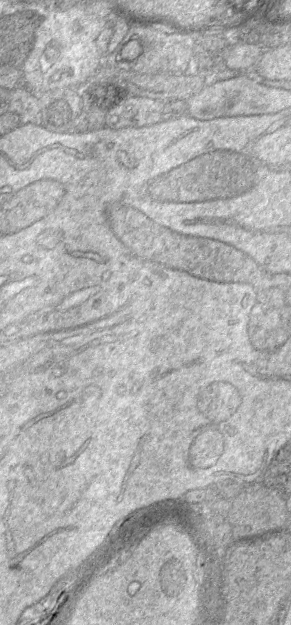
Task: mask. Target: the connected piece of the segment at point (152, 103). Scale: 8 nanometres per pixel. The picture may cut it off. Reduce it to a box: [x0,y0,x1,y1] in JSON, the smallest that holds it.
[105,97,164,129]

